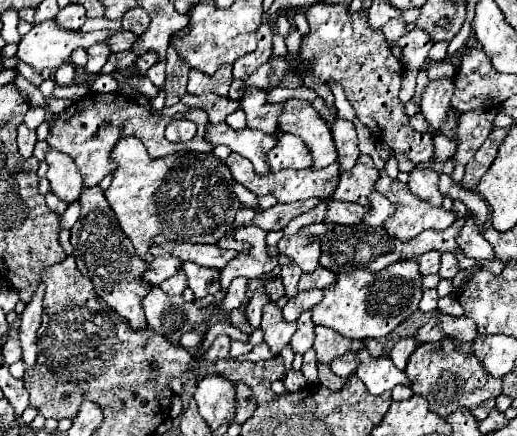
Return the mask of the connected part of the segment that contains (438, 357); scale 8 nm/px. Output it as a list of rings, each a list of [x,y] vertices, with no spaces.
[[[443,338],[439,342],[421,344],[407,362],[407,378],[411,380],[411,390],[417,396],[427,398],[429,410],[439,416],[449,416],[457,408],[475,408],[487,398],[497,398],[501,394],[501,378],[491,378],[481,372],[481,364],[475,356],[461,352],[453,338]]]

